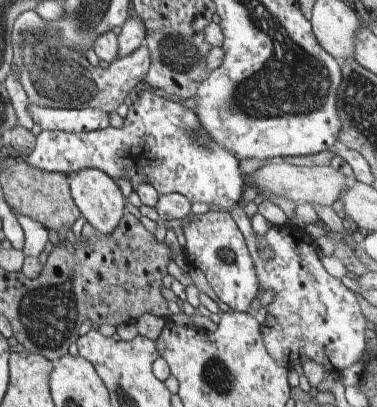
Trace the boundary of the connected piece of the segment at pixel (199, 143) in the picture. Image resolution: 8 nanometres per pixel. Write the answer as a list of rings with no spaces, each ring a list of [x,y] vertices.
[[[150,88],[141,89],[123,122],[120,128],[110,126],[92,132],[42,130],[26,163],[49,173],[67,175],[80,169],[98,169],[114,177],[114,181],[128,177],[134,192],[140,183],[148,183],[158,194],[178,193],[191,203],[220,205],[225,211],[238,207],[248,184],[240,173],[240,159],[202,129],[201,119],[187,104],[173,101],[173,97],[160,97]]]

